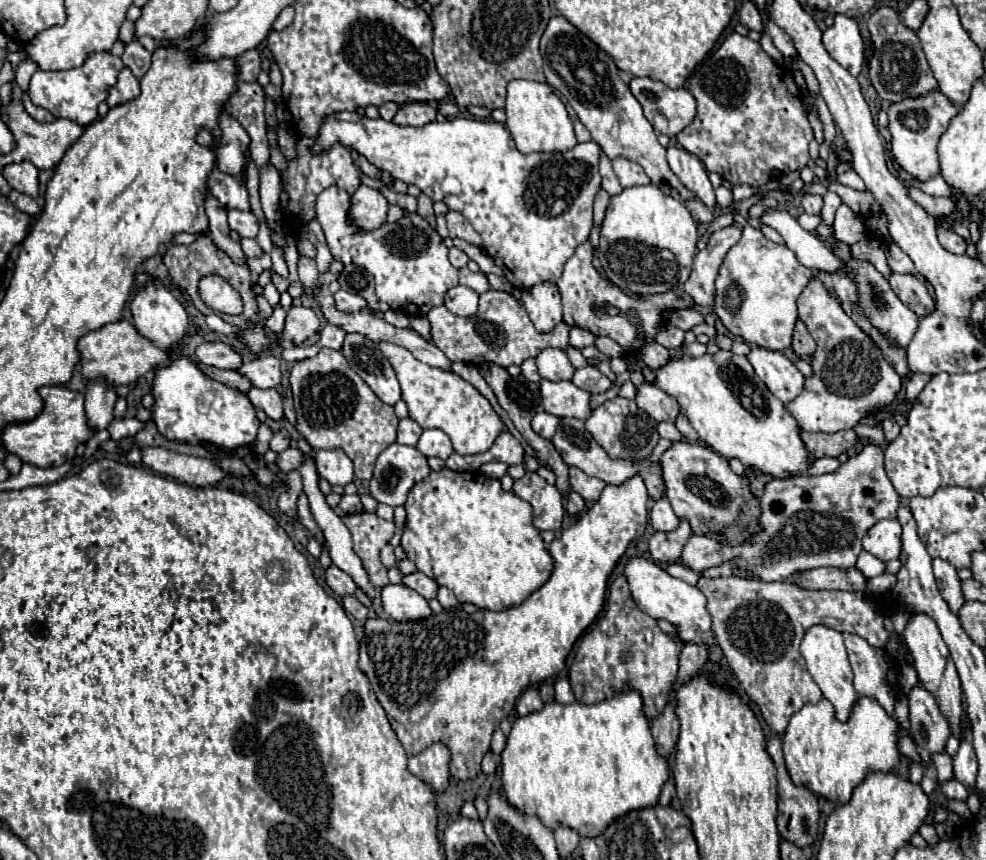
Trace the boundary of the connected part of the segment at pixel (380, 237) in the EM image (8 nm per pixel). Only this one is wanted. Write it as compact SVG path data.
M329 186L317 196L317 220L323 226L329 250L343 264L363 266L373 278L379 300L407 316L425 316L431 308L441 306L445 292L459 284L459 270L447 260L447 246L419 214L403 216L397 224L383 224L379 230L359 234L347 220L349 194L339 186Z

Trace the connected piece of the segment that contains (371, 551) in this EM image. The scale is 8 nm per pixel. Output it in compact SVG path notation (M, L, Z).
M353 512L343 516L343 524L353 536L353 550L361 558L373 586L377 590L389 584L387 570L379 560L379 550L393 538L395 524L371 512Z

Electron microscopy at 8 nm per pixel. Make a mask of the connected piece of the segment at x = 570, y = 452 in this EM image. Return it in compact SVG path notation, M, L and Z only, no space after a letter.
M561 418L561 426L557 430L557 434L553 436L553 444L557 448L557 452L563 456L567 466L577 466L581 468L585 474L595 476L607 484L615 484L621 486L625 484L629 478L633 476L641 476L645 486L647 486L647 494L653 500L661 500L665 496L665 482L663 482L663 474L661 474L661 464L659 462L651 462L649 458L645 460L615 460L611 458L597 442L595 438L587 432L585 422L577 420L577 418Z

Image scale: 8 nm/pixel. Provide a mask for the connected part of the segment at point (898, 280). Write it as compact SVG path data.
M891 274L889 284L893 292L899 296L899 300L905 302L905 306L909 306L919 318L933 312L935 300L919 278L909 274Z

